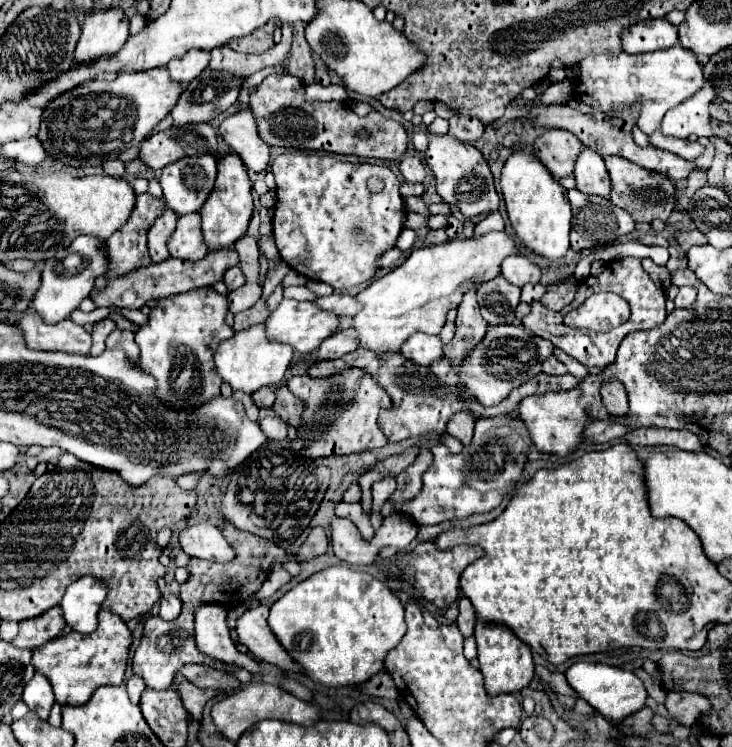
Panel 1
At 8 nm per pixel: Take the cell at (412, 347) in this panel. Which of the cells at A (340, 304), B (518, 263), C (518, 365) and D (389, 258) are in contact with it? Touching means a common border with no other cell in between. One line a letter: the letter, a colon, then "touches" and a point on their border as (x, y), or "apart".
A: apart
B: apart
C: touches (436, 361)
D: apart

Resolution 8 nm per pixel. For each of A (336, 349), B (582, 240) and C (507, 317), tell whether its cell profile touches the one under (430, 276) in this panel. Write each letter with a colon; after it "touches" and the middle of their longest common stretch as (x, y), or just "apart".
A: touches (356, 336)
B: apart
C: touches (490, 279)

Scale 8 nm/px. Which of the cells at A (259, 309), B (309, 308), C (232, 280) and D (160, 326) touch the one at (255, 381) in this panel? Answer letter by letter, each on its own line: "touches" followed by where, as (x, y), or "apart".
A: touches (248, 327)
B: touches (274, 341)
C: apart
D: touches (214, 359)

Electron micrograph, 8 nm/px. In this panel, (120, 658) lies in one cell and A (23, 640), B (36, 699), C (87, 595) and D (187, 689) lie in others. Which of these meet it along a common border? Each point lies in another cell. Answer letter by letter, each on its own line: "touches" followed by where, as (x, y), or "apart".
A: touches (44, 643)
B: touches (49, 683)
C: touches (94, 629)
D: apart

